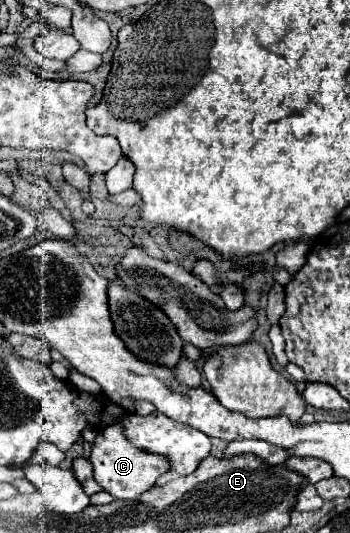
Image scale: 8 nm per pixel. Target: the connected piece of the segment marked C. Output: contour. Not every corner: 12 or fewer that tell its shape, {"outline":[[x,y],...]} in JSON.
{"outline":[[121,426],[97,434],[95,482],[139,498],[167,472],[165,458],[129,446]]}

